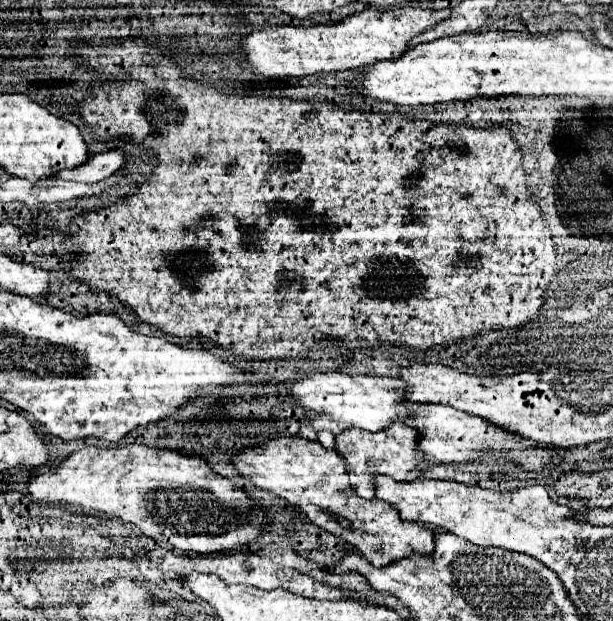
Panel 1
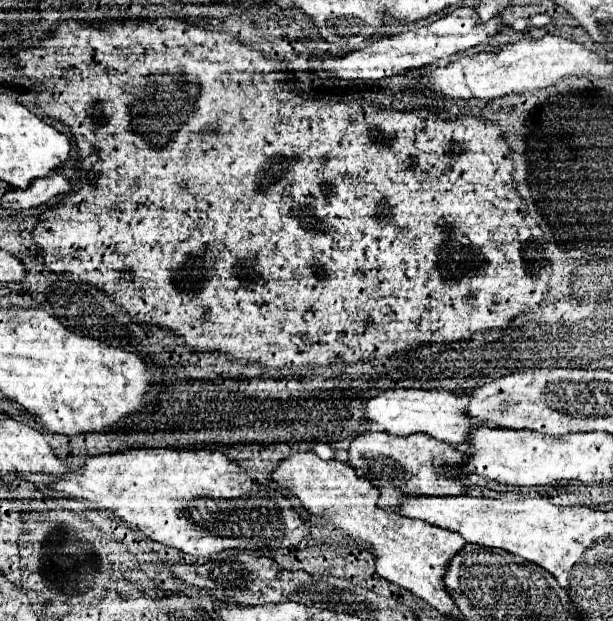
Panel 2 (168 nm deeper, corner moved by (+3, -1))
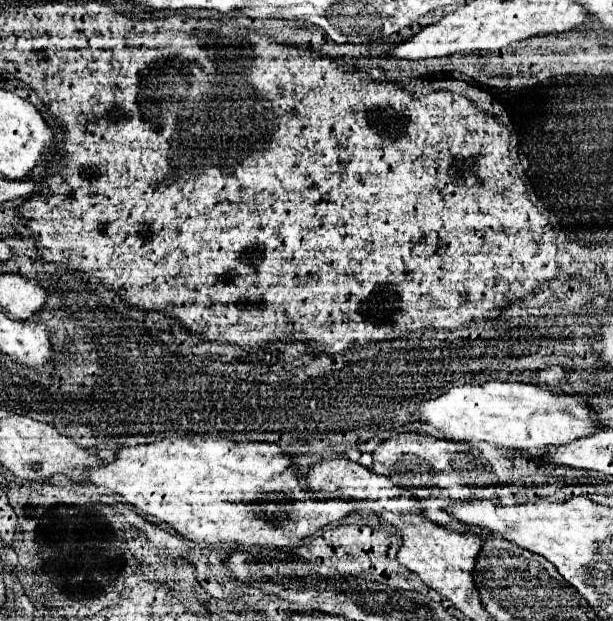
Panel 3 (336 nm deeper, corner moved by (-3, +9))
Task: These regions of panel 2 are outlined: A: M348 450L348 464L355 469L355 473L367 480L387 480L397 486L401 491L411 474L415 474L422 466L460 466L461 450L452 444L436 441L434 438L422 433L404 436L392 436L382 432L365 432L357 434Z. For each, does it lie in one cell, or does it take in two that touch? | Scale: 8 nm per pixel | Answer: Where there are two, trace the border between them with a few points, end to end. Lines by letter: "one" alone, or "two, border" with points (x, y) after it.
A: one

